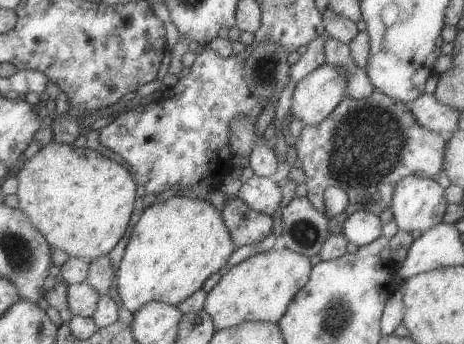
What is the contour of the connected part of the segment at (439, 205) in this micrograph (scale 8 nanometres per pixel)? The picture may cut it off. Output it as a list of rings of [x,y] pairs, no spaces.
[[[412,174],[400,178],[395,183],[389,206],[398,230],[423,232],[441,223],[447,206],[443,190],[429,177]]]

